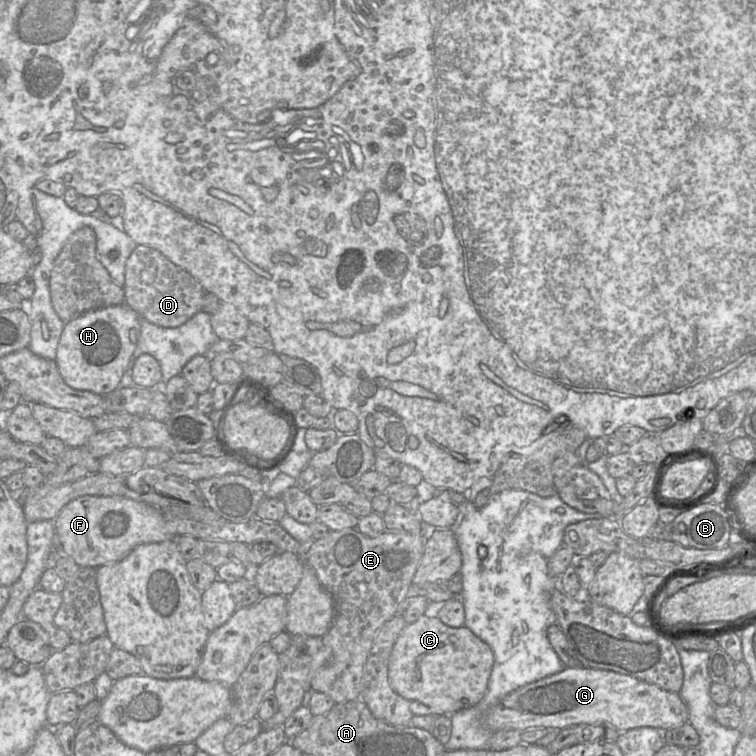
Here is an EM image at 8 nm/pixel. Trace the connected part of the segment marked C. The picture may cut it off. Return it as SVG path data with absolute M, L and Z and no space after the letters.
M422 615L408 624L400 633L388 663L388 679L392 689L410 703L414 715L452 715L478 704L485 696L494 665L491 647L478 638L469 628L453 628L438 617Z

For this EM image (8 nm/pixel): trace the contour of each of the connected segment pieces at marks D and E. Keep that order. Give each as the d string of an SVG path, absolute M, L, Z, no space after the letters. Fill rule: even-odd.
M137 245L126 261L125 304L142 319L163 328L176 328L202 310L205 290L191 274L171 262L158 250Z
M346 528L342 530L331 530L324 538L313 540L309 543L304 550L302 555L305 562L308 563L315 571L317 578L321 585L331 594L335 603L335 617L327 633L322 637L323 643L331 649L330 661L320 668L313 676L311 681L311 689L316 692L321 692L328 695L334 700L335 703L345 703L348 701L360 699L361 692L363 690L363 672L364 666L369 656L374 638L381 628L381 626L396 615L398 606L400 603L410 595L410 586L412 580L417 571L419 563L421 561L424 546L425 546L426 534L424 532L420 534L412 534L406 532L391 532L384 531L376 537L368 537L358 531L356 528Z

